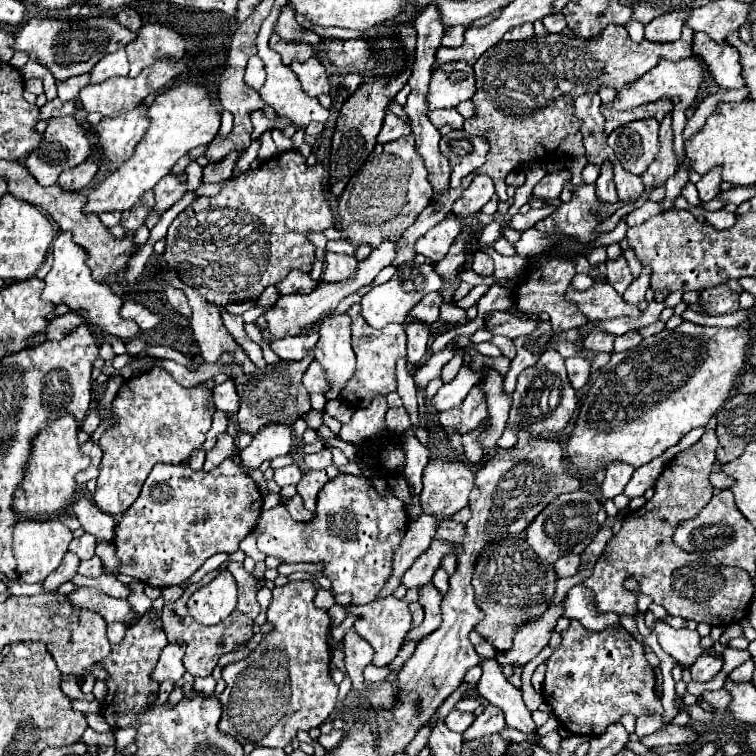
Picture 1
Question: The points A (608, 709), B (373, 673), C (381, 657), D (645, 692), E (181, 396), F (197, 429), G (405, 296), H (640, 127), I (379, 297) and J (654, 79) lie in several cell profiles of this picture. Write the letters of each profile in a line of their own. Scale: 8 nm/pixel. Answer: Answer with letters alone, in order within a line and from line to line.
A D
B
C
E F
G I
H
J

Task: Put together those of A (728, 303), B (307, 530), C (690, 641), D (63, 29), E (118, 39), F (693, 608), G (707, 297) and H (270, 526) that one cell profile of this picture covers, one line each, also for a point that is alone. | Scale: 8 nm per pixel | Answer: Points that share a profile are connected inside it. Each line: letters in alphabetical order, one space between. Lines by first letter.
A G
B H
C
D E
F

